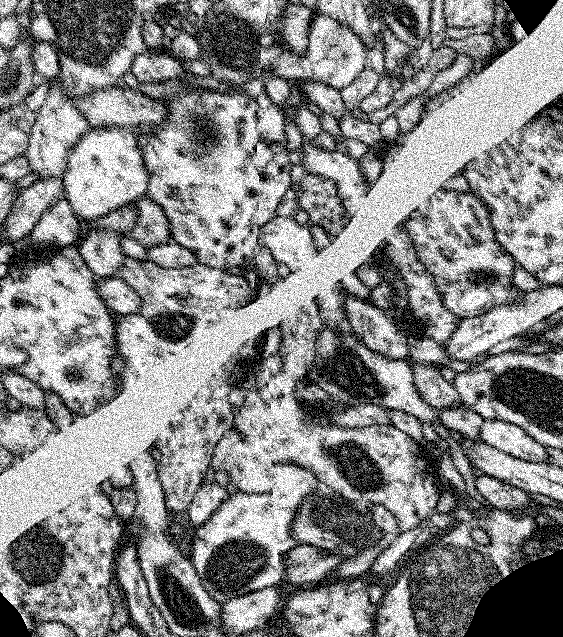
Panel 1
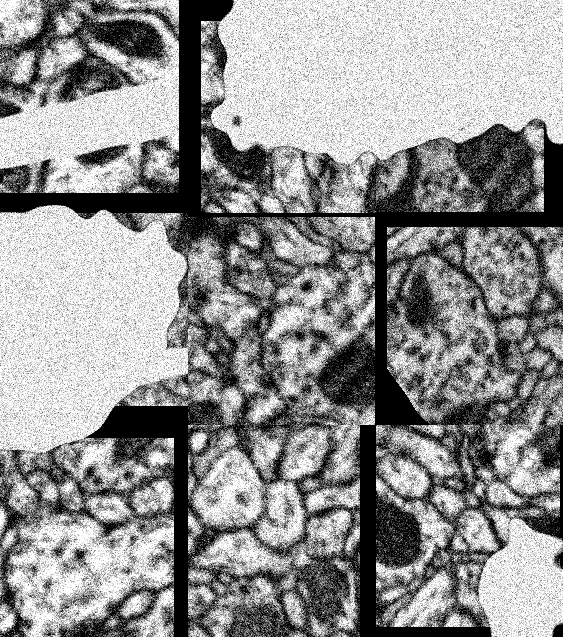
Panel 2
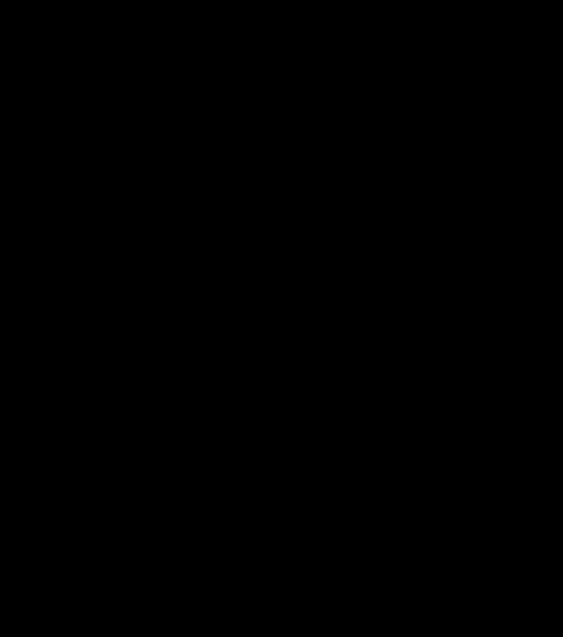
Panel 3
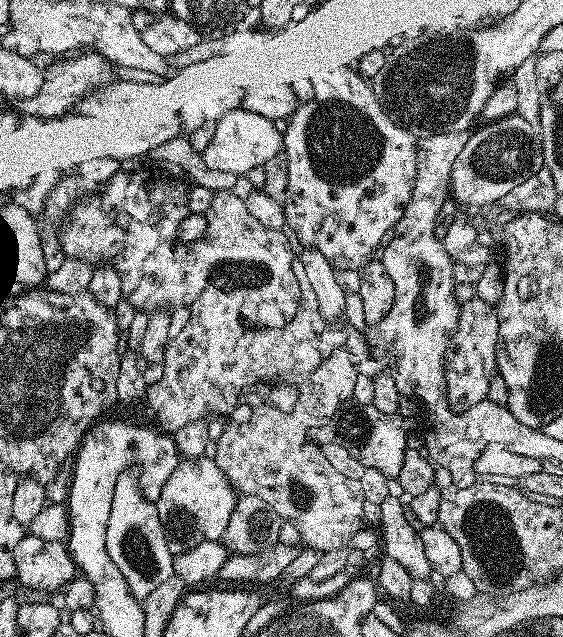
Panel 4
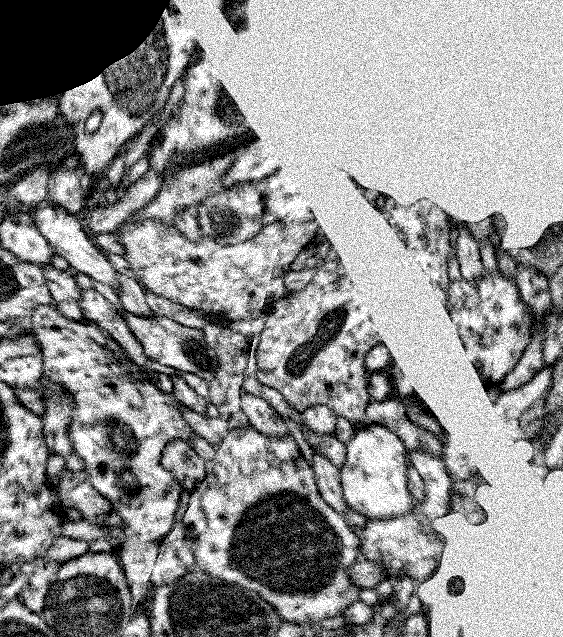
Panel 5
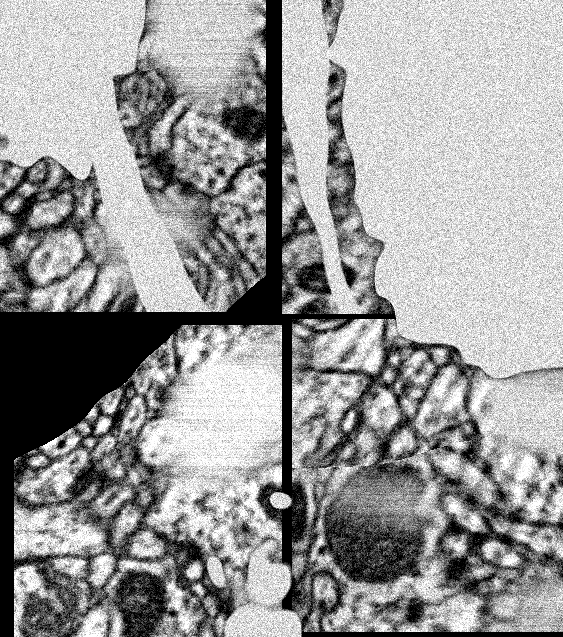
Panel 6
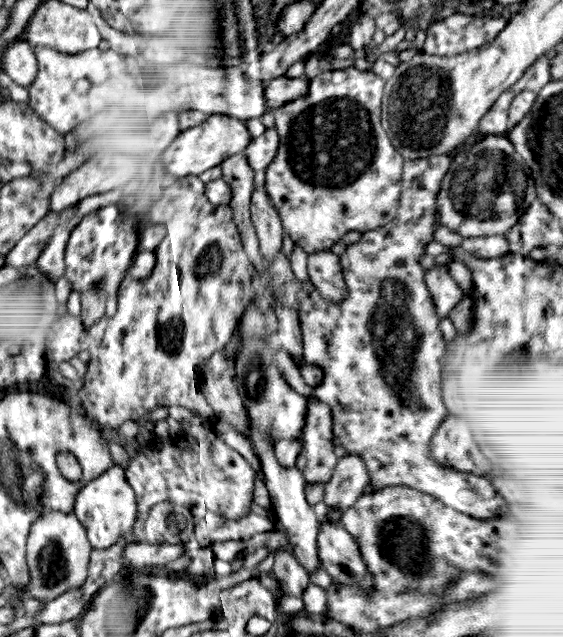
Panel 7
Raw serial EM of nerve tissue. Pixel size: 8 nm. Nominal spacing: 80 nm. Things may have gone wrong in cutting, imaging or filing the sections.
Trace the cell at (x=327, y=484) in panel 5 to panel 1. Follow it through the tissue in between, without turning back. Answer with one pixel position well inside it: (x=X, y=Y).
(x=154, y=231)

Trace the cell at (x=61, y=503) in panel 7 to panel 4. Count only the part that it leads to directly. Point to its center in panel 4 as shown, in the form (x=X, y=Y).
(x=102, y=454)

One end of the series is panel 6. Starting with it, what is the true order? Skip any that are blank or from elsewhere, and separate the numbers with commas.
6, 1, 2, 4, 5, 7

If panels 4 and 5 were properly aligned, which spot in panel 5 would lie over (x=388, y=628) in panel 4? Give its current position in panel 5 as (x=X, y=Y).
(x=66, y=118)

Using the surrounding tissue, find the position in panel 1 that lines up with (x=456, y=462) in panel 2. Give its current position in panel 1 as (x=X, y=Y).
(x=447, y=448)

